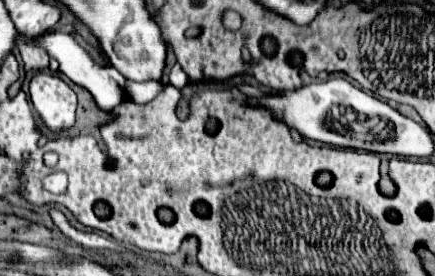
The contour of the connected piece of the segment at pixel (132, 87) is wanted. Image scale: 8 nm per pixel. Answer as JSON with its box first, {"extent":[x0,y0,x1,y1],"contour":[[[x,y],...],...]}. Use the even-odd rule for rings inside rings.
{"extent":[126,80,162,104],"contour":[[[127,80],[126,83],[129,99],[137,104],[150,102],[162,89],[162,83],[159,81],[134,82]]]}

